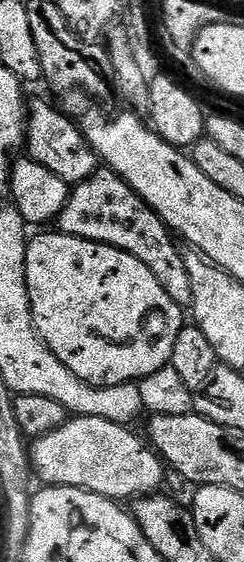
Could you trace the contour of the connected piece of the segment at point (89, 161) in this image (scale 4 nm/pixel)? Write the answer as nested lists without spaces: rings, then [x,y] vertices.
[[[39,99],[32,103],[30,100],[29,110],[25,115],[25,151],[34,163],[45,165],[49,173],[57,173],[57,177],[61,177],[61,181],[68,185],[83,183],[101,167],[99,156],[87,143],[78,122],[62,115],[53,104],[42,103]]]

